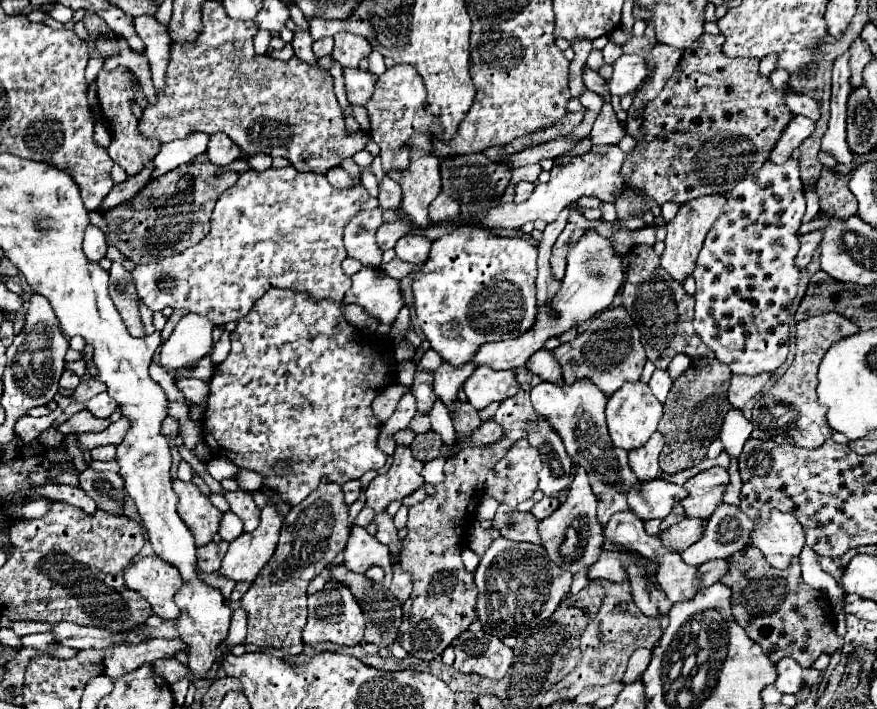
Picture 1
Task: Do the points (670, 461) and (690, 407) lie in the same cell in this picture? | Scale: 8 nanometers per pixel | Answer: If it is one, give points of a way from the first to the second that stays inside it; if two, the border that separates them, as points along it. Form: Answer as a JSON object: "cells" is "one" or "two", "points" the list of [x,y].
{"cells":"one","points":[[686,455]]}

